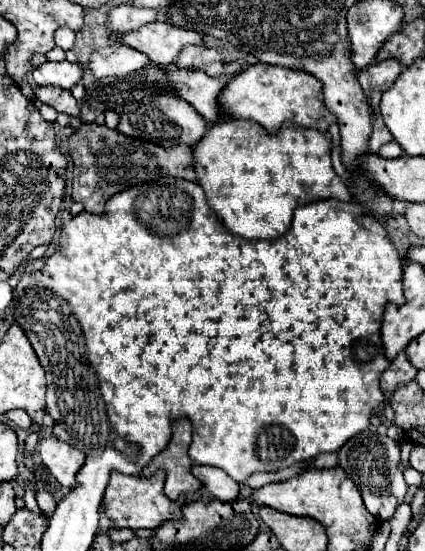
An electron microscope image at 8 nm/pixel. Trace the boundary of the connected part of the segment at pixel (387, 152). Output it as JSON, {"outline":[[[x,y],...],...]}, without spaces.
{"outline":[[[395,140],[393,142],[387,142],[379,152],[377,152],[377,156],[383,156],[383,158],[399,158],[399,156],[403,156],[403,150],[399,148],[399,144],[395,144]]]}

